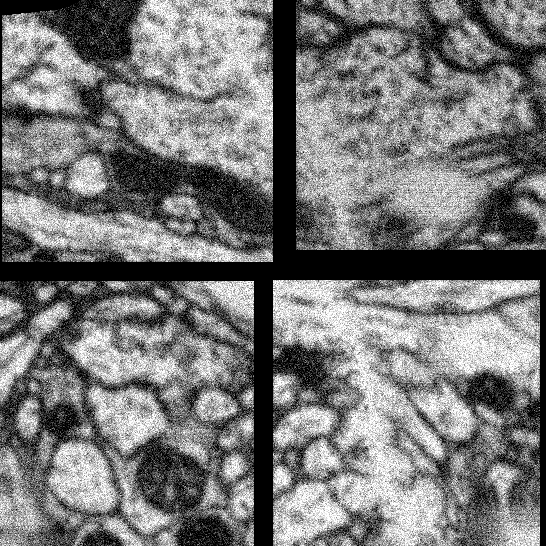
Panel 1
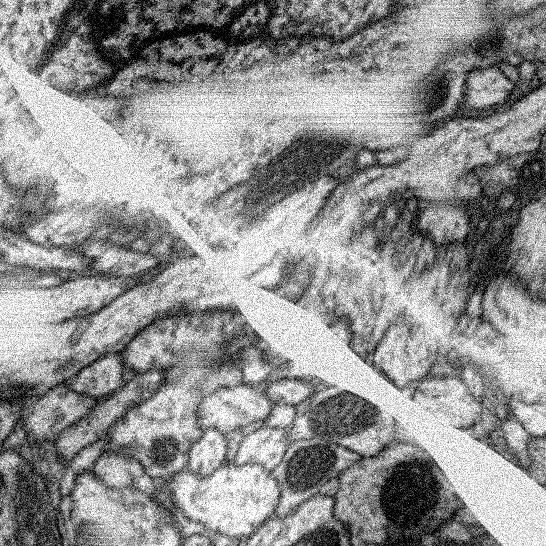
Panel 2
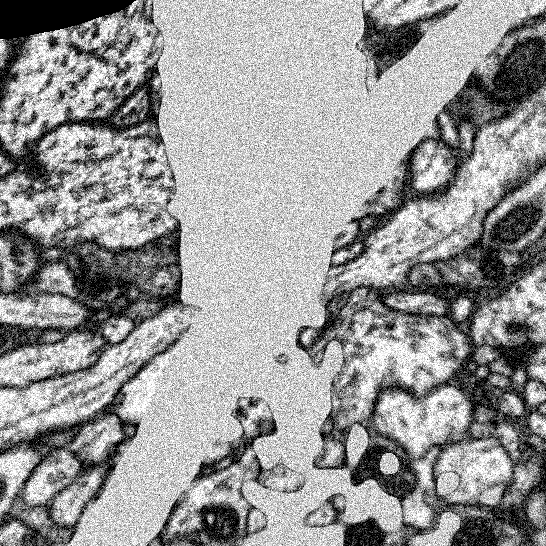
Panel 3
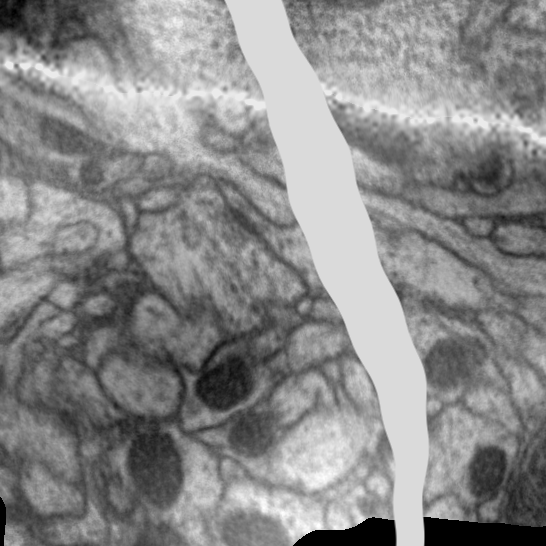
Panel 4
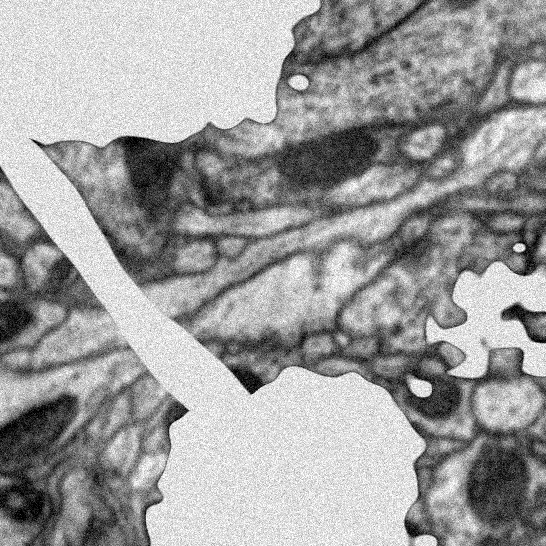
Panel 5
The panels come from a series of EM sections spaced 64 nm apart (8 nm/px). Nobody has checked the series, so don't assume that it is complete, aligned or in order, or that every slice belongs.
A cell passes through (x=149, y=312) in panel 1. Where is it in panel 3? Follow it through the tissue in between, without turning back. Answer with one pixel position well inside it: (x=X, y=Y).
(x=426, y=304)

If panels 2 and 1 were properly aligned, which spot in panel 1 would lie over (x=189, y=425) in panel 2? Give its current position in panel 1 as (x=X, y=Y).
(x=342, y=434)

